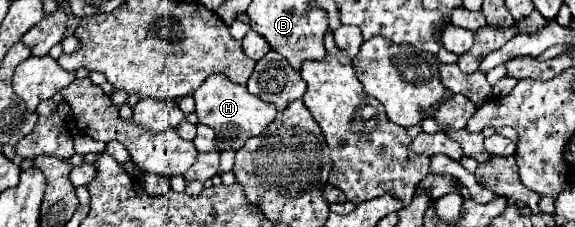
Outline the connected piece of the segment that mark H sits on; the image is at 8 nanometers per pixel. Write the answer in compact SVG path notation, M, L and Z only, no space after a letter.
M222 74L210 76L192 96L196 102L198 122L216 130L217 144L221 151L240 150L248 138L258 136L276 116L276 106L262 102L258 96L250 94L246 86L238 86Z

